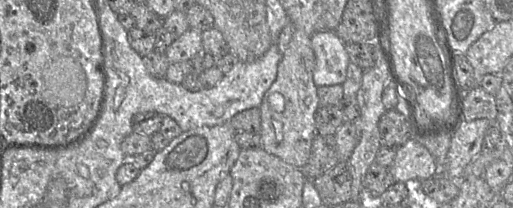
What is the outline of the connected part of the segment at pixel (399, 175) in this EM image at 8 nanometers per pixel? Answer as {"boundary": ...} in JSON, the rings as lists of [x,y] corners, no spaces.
{"boundary":[[[409,138],[397,147],[389,168],[396,182],[424,181],[438,173],[439,164],[424,145]]]}

